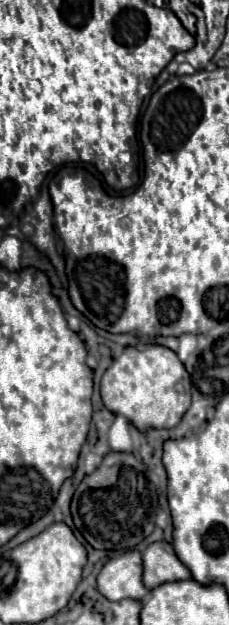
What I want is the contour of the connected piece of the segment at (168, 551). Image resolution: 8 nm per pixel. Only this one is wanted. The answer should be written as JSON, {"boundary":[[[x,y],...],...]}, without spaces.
{"boundary":[[[168,541],[152,543],[144,553],[144,585],[156,589],[162,583],[190,579],[188,567],[176,557],[174,547]]]}

